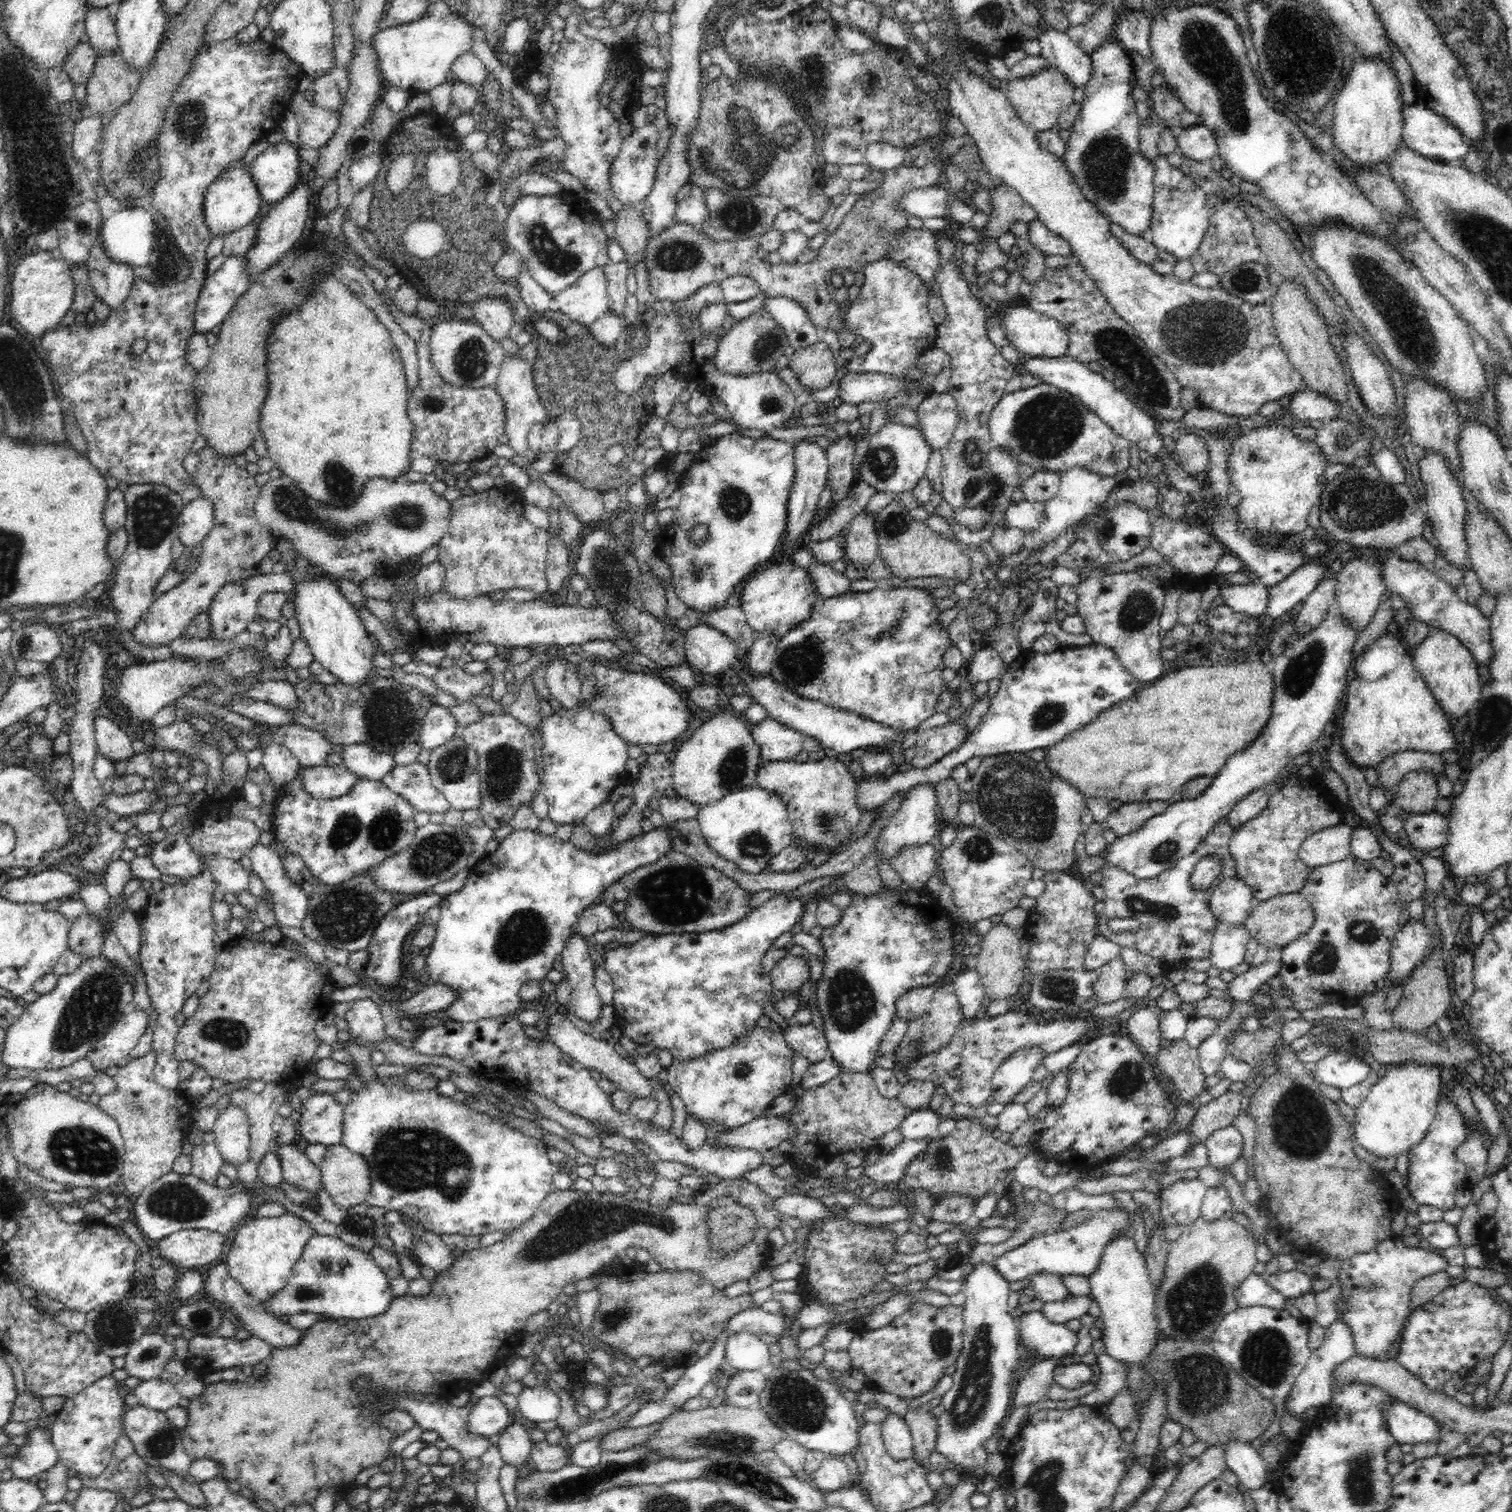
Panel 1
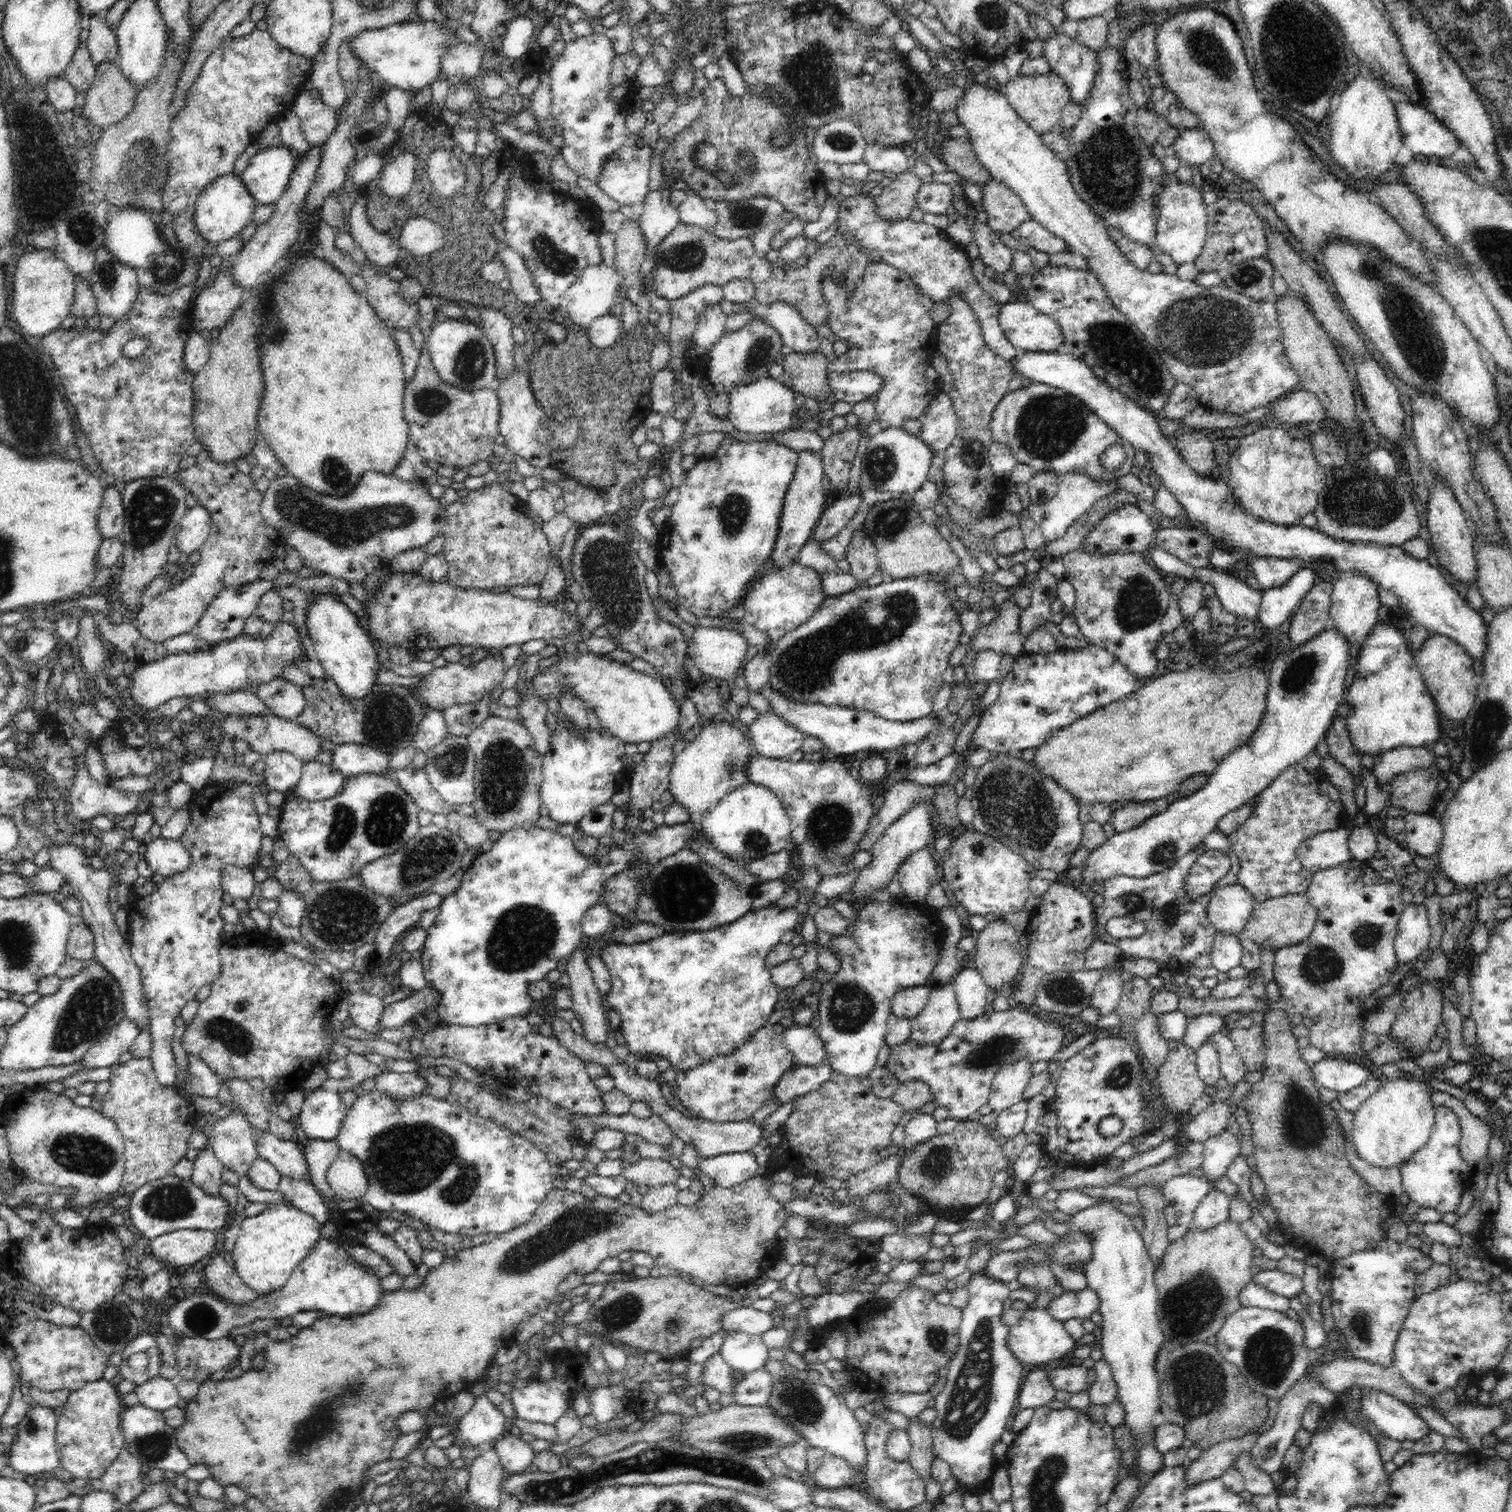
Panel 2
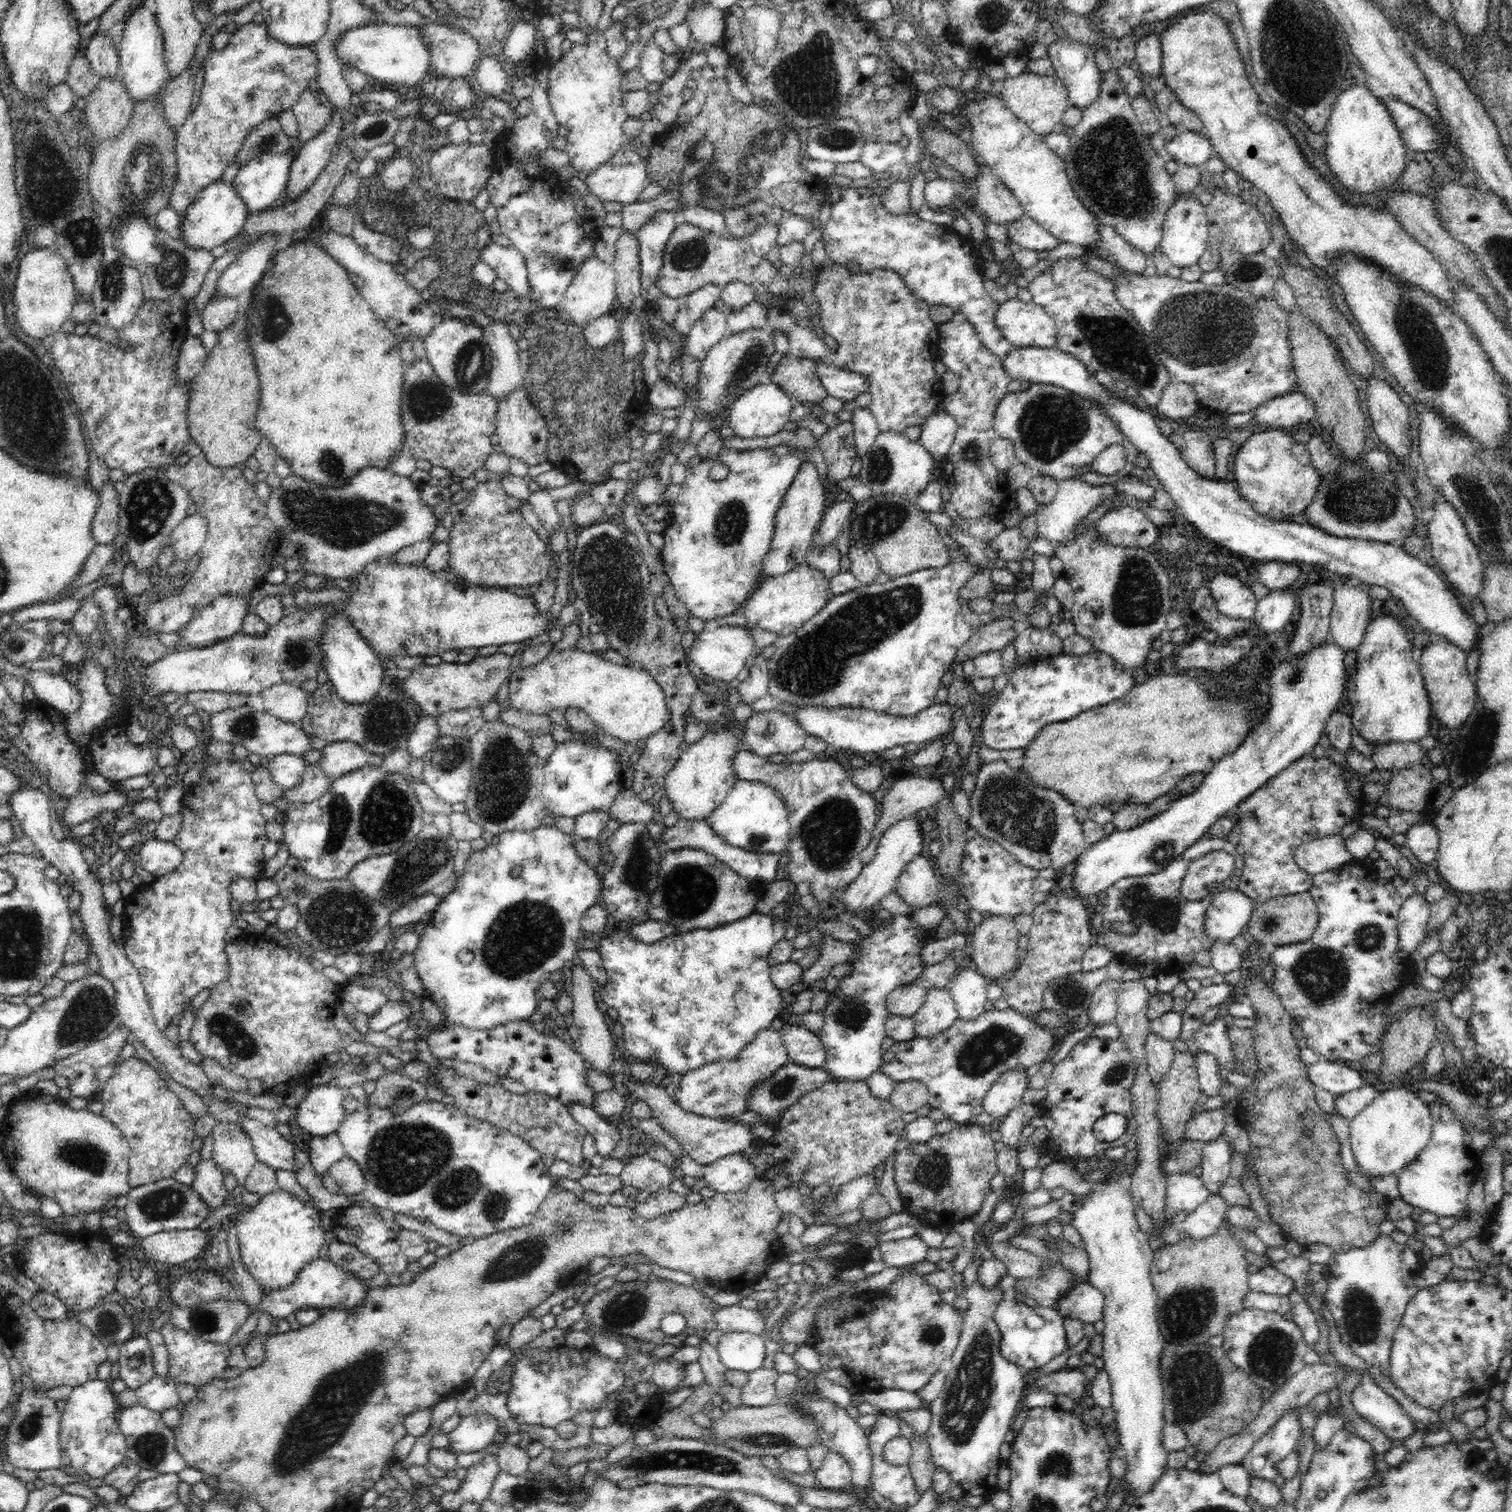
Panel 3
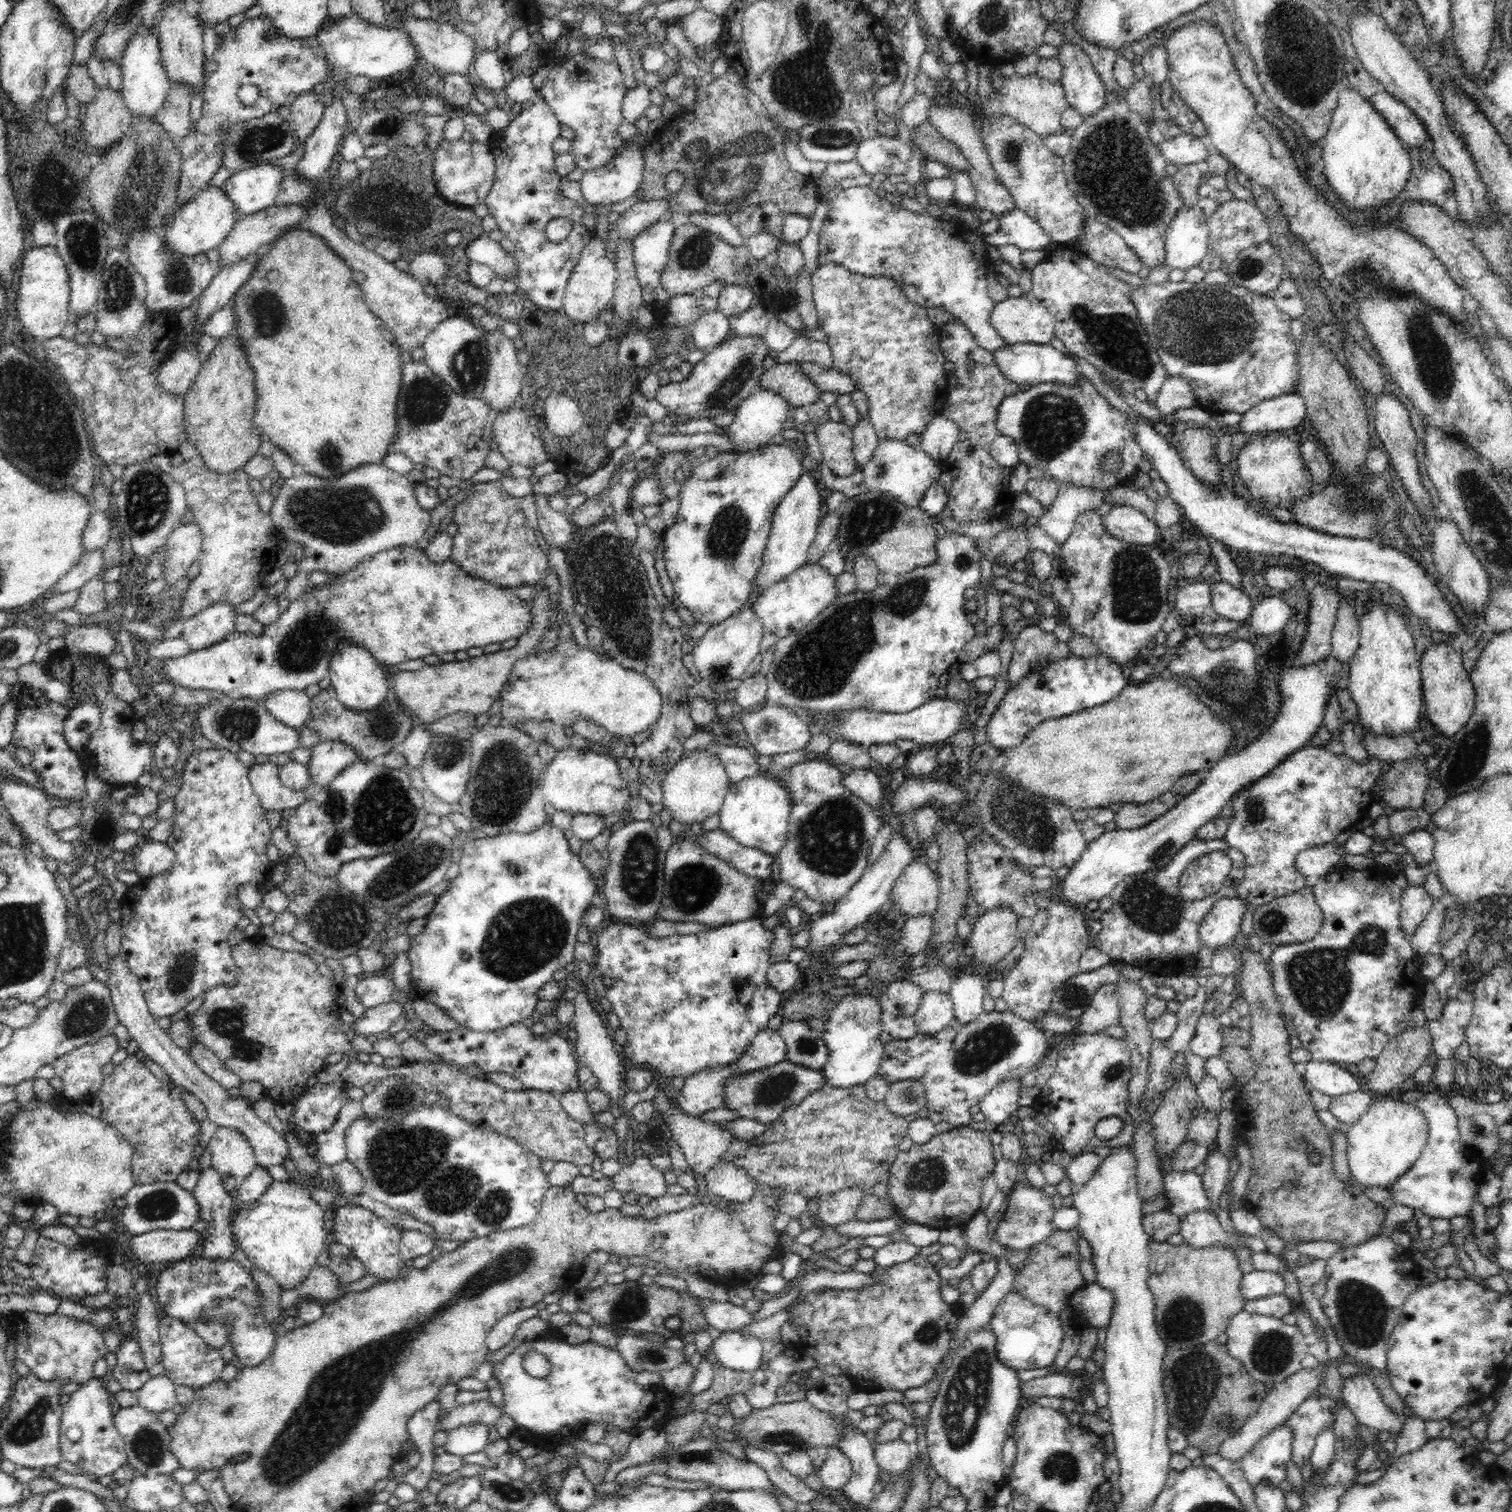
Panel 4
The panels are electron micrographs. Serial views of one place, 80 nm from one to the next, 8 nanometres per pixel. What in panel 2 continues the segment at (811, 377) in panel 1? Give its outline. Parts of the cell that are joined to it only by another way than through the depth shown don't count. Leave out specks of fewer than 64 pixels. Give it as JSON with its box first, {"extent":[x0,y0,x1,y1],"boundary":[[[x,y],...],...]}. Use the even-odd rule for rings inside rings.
{"extent":[779,352,830,398],"boundary":[[[794,352],[782,362],[783,374],[779,378],[797,395],[806,398],[825,396],[830,393],[827,376],[826,354],[816,352]]]}

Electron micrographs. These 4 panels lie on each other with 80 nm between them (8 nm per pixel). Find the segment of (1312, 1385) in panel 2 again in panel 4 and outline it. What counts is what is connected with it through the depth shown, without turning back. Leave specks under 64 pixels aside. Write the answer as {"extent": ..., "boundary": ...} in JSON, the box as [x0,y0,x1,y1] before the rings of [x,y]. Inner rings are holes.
{"extent":[1239,1422,1292,1490],"boundary":[[[1284,1422],[1239,1460],[1246,1482],[1253,1490],[1257,1486],[1279,1488],[1280,1482],[1286,1480],[1286,1468],[1291,1460],[1292,1436],[1292,1429]]]}

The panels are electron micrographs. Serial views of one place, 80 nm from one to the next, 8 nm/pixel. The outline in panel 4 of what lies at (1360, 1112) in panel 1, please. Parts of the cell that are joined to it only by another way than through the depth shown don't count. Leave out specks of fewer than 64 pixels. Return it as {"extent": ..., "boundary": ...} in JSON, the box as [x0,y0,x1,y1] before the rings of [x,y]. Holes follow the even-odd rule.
{"extent":[1347,1093,1428,1194],"boundary":[[[1399,1093],[1376,1097],[1368,1110],[1347,1130],[1347,1157],[1353,1186],[1362,1194],[1368,1186],[1388,1187],[1418,1161],[1427,1143],[1428,1121],[1415,1104],[1402,1102]]]}

